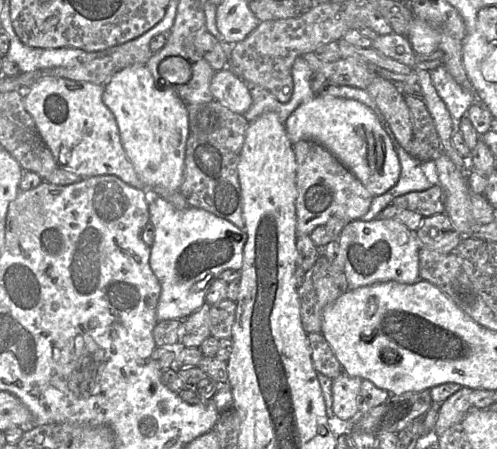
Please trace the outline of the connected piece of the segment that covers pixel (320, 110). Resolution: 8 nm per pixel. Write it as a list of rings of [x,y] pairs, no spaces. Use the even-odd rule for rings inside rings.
[[[318,94],[288,117],[285,129],[292,144],[312,140],[329,150],[374,196],[390,190],[399,180],[401,165],[393,144],[375,113],[365,104]]]

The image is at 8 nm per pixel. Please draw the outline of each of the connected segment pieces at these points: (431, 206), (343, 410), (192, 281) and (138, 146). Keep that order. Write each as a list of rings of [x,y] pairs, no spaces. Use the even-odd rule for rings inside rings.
[[[436,184],[424,191],[398,196],[390,204],[429,217],[445,212],[445,192],[439,184]]]
[[[344,372],[332,380],[333,412],[342,421],[351,421],[359,413],[362,380]]]
[[[162,197],[149,203],[150,223],[155,228],[150,267],[161,286],[157,321],[185,320],[202,307],[206,294],[225,270],[241,270],[247,234],[230,221],[203,209],[176,209]]]
[[[144,64],[133,65],[132,67],[124,68],[116,74],[114,74],[111,77],[111,79],[104,84],[102,100],[104,104],[109,108],[109,110],[113,113],[116,119],[120,131],[120,138],[123,148],[141,181],[147,186],[147,188],[166,188],[171,191],[179,191],[179,188],[183,181],[186,142],[190,133],[187,104],[180,98],[180,96],[173,89],[158,88],[154,83],[154,79],[150,70]]]

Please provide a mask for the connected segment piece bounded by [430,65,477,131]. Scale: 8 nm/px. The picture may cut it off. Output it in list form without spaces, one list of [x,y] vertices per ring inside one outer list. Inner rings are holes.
[[[444,65],[432,70],[430,75],[439,97],[453,120],[454,131],[459,130],[460,120],[477,101],[476,96],[459,85]]]

